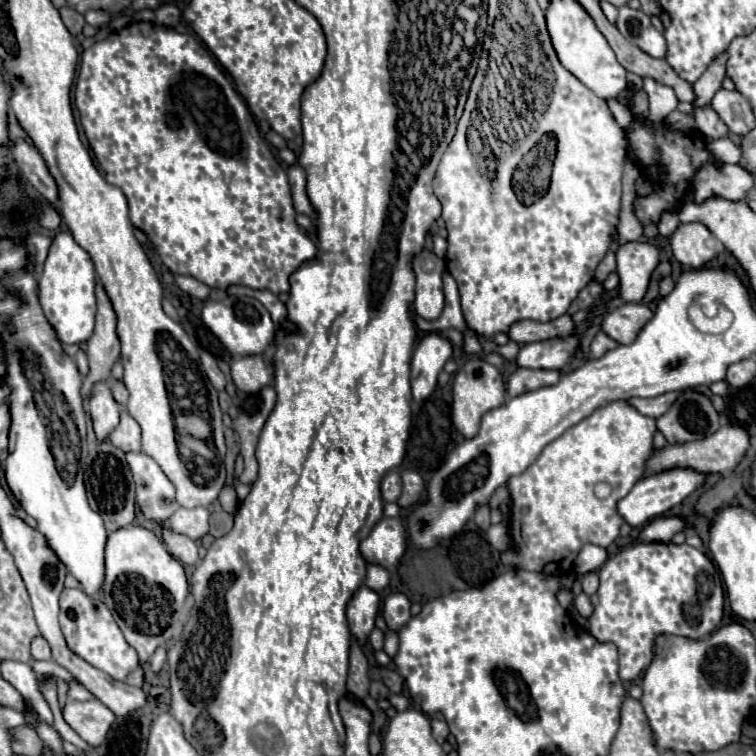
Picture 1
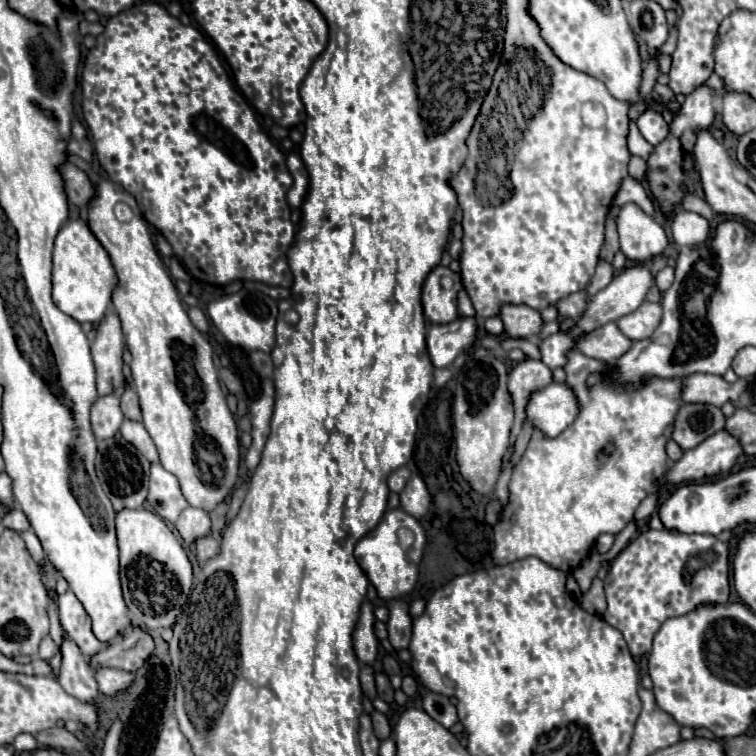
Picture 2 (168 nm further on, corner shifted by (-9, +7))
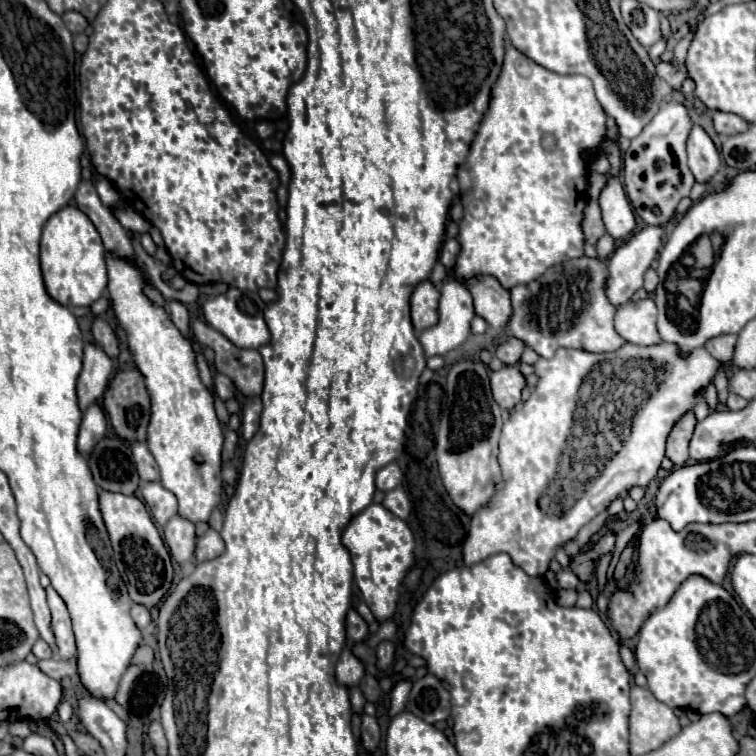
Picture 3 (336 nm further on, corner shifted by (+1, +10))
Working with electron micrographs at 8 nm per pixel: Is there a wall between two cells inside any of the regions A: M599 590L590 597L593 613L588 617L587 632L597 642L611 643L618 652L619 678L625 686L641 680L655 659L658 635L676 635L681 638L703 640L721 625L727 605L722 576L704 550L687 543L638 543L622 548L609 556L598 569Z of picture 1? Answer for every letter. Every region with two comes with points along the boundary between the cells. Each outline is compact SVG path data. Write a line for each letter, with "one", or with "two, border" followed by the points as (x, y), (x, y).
A: one

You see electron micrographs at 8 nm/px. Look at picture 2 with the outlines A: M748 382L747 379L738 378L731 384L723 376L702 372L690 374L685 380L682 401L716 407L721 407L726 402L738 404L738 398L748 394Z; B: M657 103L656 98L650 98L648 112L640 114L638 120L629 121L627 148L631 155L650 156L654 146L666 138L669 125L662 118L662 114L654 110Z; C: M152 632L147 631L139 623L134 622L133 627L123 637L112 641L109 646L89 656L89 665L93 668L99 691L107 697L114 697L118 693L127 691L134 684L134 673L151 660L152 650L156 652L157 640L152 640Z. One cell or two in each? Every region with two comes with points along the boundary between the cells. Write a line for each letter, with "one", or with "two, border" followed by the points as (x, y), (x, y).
A: one
B: two, border (635, 120), (641, 134), (653, 146)
C: two, border (95, 670), (99, 667), (109, 666), (123, 669), (133, 674)

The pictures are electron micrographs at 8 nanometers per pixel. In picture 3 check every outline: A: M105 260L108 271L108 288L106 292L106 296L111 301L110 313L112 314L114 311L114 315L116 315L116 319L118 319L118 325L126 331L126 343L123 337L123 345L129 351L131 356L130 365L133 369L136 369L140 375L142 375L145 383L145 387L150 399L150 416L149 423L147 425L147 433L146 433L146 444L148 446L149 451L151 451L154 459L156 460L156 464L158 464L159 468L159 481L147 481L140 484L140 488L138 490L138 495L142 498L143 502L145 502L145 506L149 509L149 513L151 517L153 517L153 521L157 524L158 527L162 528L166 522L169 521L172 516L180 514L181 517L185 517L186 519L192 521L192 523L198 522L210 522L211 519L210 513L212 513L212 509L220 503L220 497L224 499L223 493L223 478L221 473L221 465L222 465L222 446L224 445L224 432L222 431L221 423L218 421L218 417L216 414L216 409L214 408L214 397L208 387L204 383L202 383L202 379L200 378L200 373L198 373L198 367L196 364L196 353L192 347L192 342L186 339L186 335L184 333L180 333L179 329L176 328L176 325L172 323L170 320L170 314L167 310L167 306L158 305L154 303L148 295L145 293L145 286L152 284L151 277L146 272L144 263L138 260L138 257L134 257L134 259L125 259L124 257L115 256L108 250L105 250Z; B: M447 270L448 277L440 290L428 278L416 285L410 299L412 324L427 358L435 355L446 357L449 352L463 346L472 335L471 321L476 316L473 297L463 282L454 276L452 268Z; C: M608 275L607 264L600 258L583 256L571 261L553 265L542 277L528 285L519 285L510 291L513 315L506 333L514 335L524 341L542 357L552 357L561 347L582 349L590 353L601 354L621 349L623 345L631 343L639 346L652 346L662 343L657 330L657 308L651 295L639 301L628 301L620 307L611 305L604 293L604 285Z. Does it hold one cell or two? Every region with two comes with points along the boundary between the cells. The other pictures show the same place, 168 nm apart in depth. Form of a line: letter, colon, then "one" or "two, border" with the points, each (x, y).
A: two, border (158, 481), (175, 496), (177, 500), (177, 513)
B: two, border (440, 290), (438, 320), (418, 333)
C: two, border (617, 307), (614, 313), (613, 327), (626, 341)

